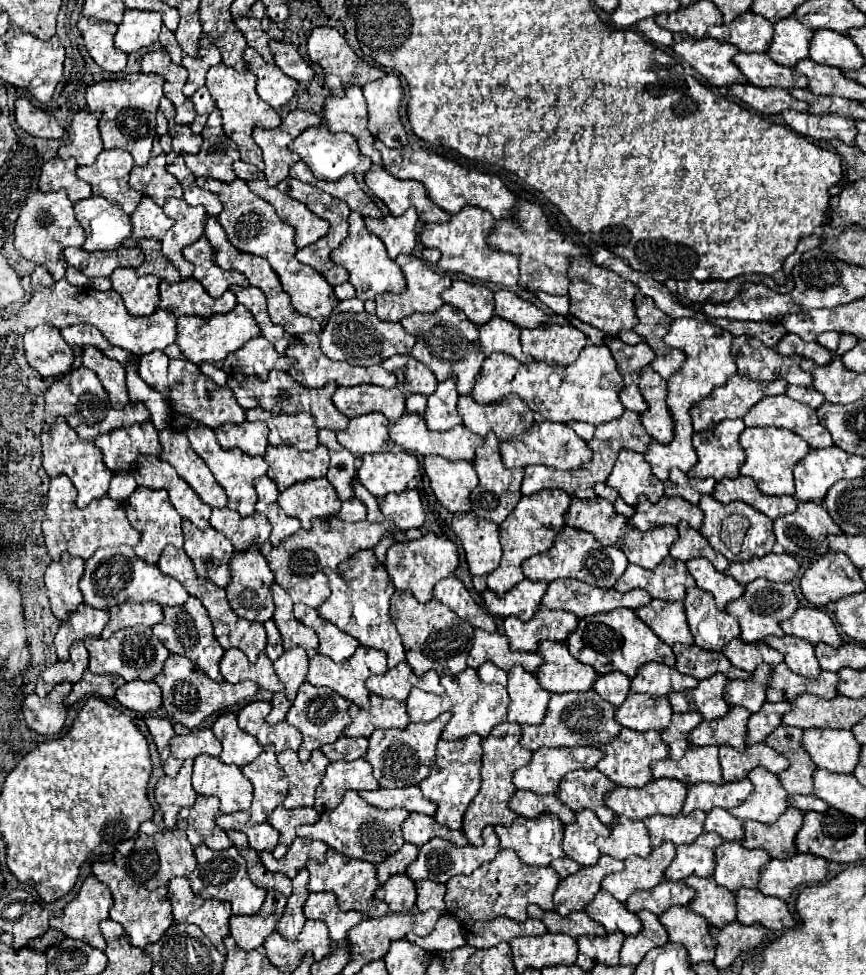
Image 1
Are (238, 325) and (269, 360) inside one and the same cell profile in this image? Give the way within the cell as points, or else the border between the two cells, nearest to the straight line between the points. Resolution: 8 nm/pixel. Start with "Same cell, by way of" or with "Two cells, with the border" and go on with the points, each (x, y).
Two cells, with the border (224, 361), (231, 353), (241, 349), (247, 341), (261, 336)

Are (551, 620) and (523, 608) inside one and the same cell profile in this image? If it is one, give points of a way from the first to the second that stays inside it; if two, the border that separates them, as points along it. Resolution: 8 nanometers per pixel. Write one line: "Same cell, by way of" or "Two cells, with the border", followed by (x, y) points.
Two cells, with the border (503, 619), (515, 616), (519, 617), (521, 621), (529, 621), (542, 606)

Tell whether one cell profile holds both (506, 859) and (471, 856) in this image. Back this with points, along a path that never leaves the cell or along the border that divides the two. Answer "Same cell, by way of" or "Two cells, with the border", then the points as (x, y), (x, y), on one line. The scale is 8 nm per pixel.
Two cells, with the border (445, 884), (451, 877), (470, 875), (477, 867), (490, 863), (497, 856), (500, 848)

